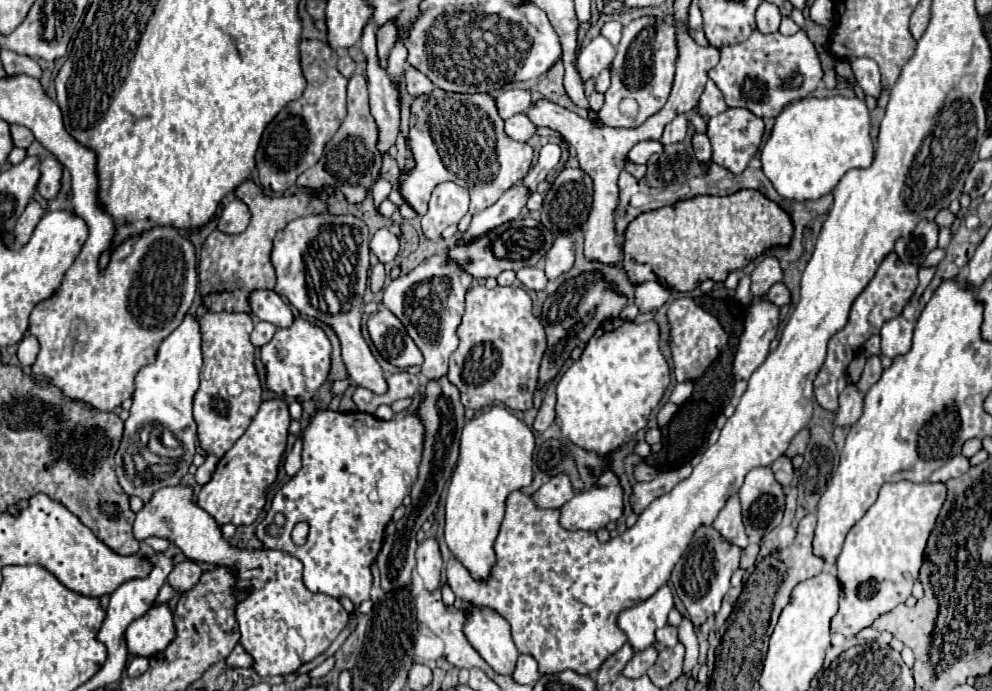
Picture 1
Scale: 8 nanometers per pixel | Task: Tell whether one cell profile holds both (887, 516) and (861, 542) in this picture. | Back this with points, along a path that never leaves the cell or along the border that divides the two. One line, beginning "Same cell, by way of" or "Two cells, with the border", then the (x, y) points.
Same cell, by way of (878, 534)

